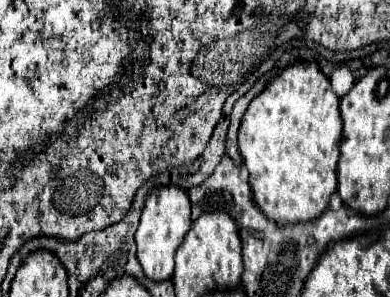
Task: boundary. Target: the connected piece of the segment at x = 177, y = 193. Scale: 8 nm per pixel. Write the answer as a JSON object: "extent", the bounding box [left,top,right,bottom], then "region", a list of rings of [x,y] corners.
{"extent":[135,185,191,281],"region":[[[175,185],[157,187],[145,197],[141,223],[135,233],[135,243],[137,243],[137,259],[141,261],[141,267],[147,277],[153,277],[153,281],[171,279],[175,269],[175,249],[181,245],[189,227],[191,227],[191,201],[183,189]]]}

